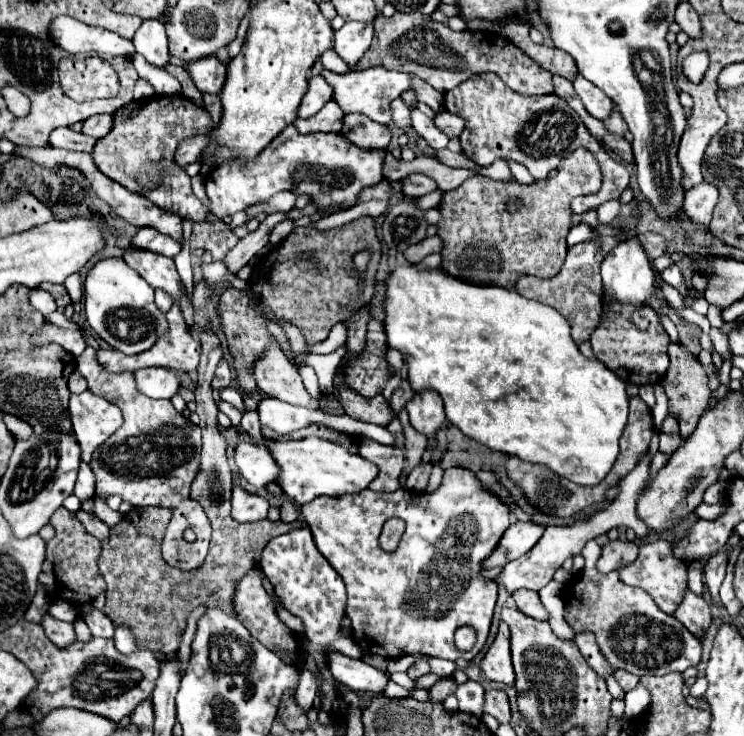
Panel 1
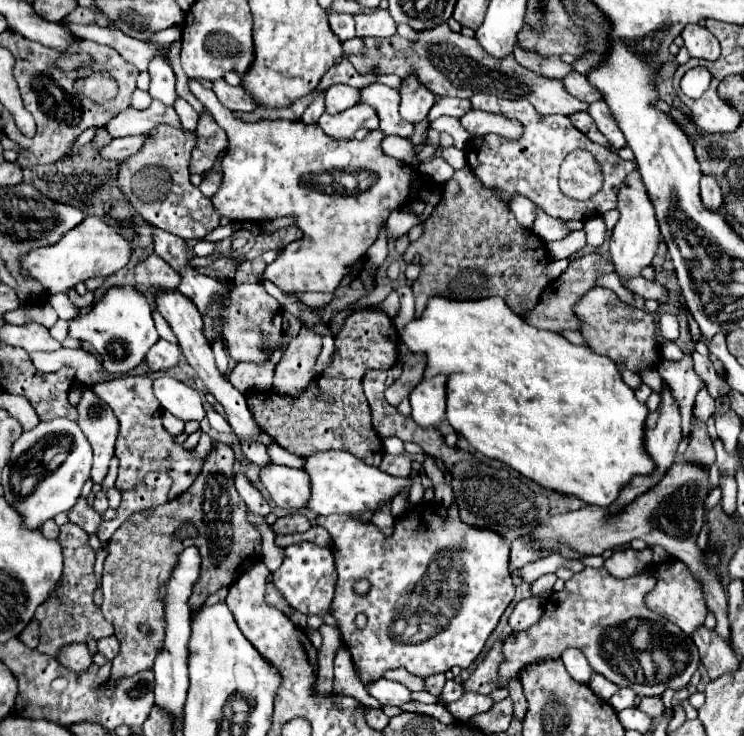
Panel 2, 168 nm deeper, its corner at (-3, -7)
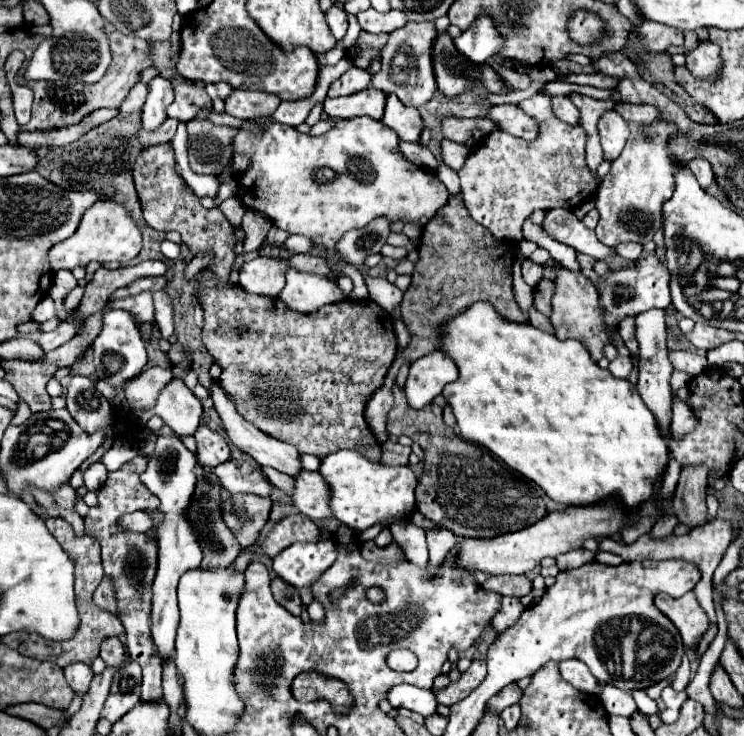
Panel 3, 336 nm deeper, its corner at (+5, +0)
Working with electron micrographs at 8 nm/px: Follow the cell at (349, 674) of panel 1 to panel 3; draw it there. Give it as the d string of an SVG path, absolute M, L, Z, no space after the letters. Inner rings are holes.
M396 685L388 693L388 701L394 709L404 707L410 711L416 711L422 717L430 717L436 713L438 701L432 691L414 687L414 685Z

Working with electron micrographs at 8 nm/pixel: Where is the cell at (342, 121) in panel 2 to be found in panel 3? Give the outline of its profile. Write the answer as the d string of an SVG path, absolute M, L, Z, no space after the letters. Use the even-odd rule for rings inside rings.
M362 89L350 97L336 97L326 99L324 113L336 119L350 119L368 115L372 119L380 119L386 107L386 93L378 89Z

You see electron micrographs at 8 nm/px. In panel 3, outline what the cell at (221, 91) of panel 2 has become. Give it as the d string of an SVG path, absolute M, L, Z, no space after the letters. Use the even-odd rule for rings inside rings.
M234 89L232 95L226 99L226 113L238 119L258 119L272 115L278 105L280 99L276 95Z

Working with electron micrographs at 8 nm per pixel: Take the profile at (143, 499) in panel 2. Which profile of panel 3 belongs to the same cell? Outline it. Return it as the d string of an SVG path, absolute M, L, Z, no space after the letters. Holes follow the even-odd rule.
M136 455L124 463L118 471L108 473L106 485L98 489L98 505L90 507L84 521L86 533L96 537L102 545L102 565L104 573L114 581L114 595L118 603L118 617L126 627L126 647L130 659L138 661L142 667L142 701L162 699L162 657L154 649L150 637L150 601L152 601L152 581L158 567L158 545L148 533L122 531L118 519L124 513L134 513L138 509L156 509L158 497L154 497L140 481L140 473L146 469L146 457Z

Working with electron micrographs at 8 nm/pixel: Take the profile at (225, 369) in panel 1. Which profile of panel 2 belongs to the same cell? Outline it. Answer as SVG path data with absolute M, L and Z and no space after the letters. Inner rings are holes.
M216 342L216 344L212 346L212 350L214 350L214 356L216 356L216 366L218 366L218 372L222 372L222 376L226 376L226 374L228 374L228 354L226 354L224 344Z

